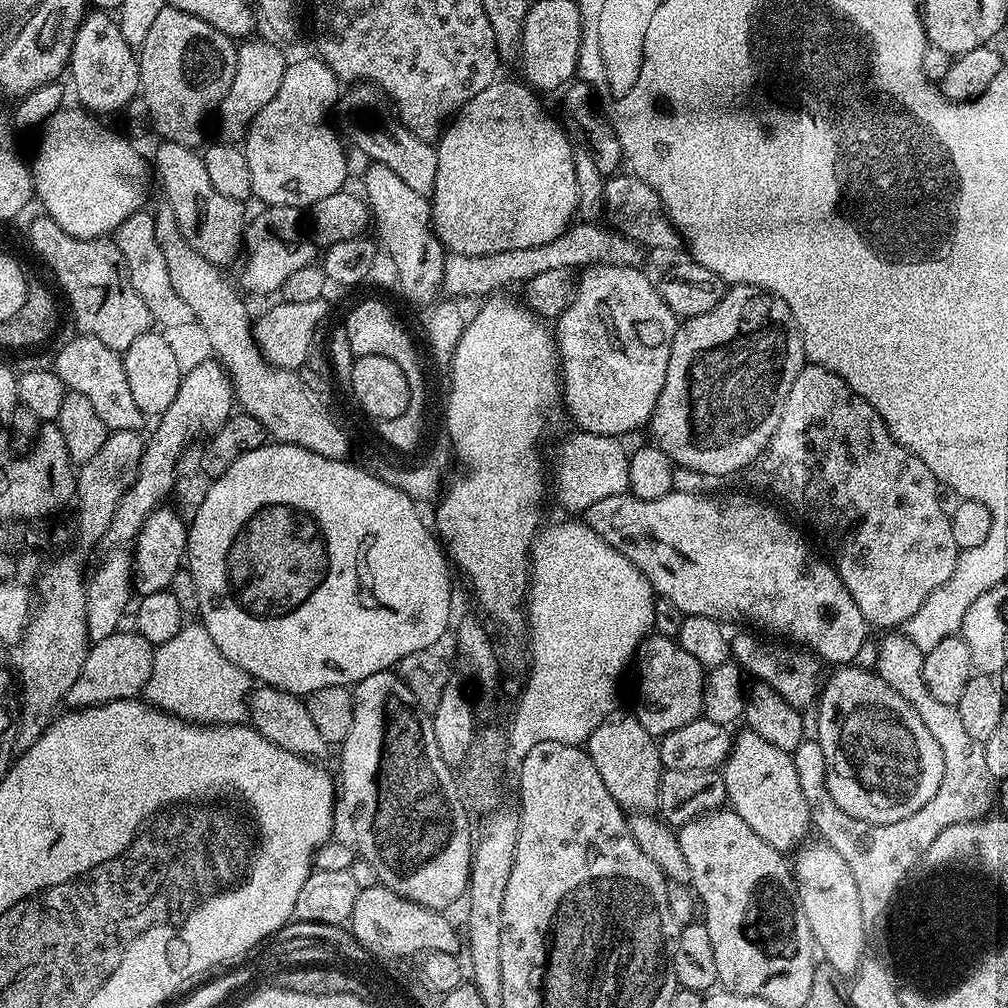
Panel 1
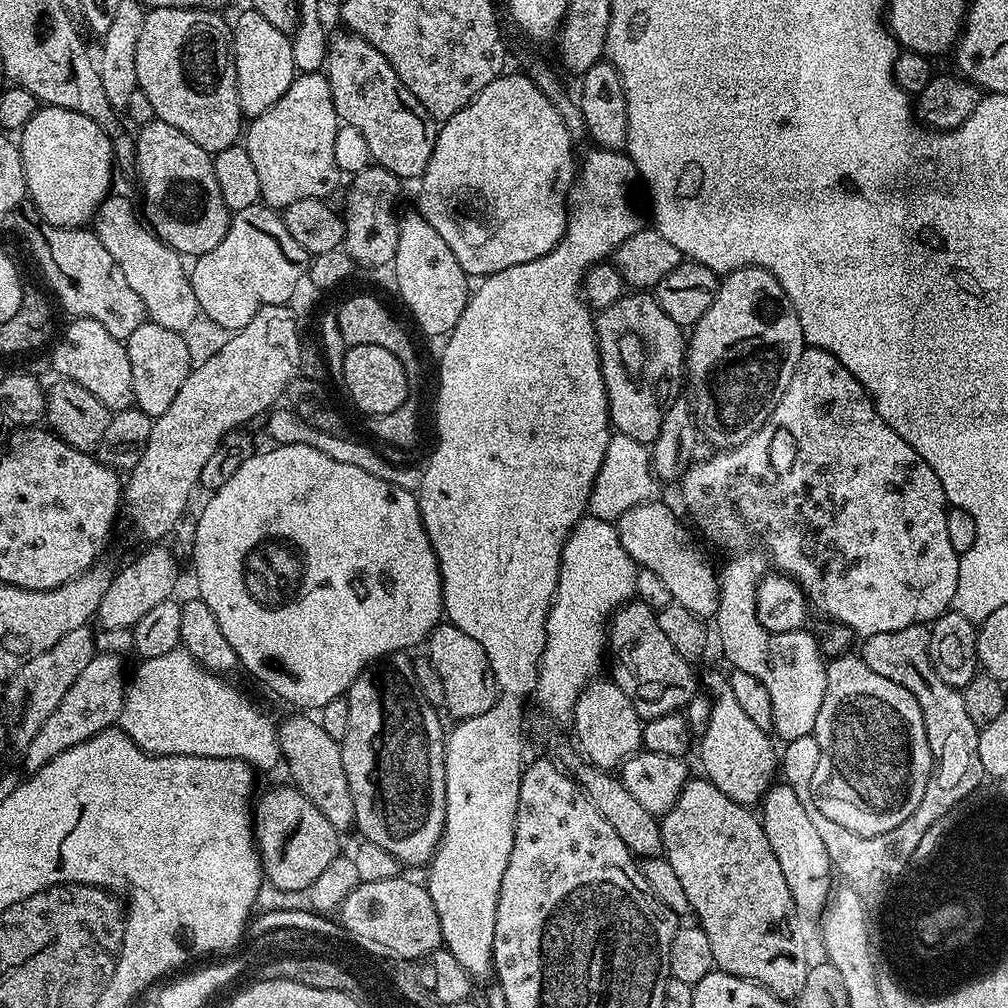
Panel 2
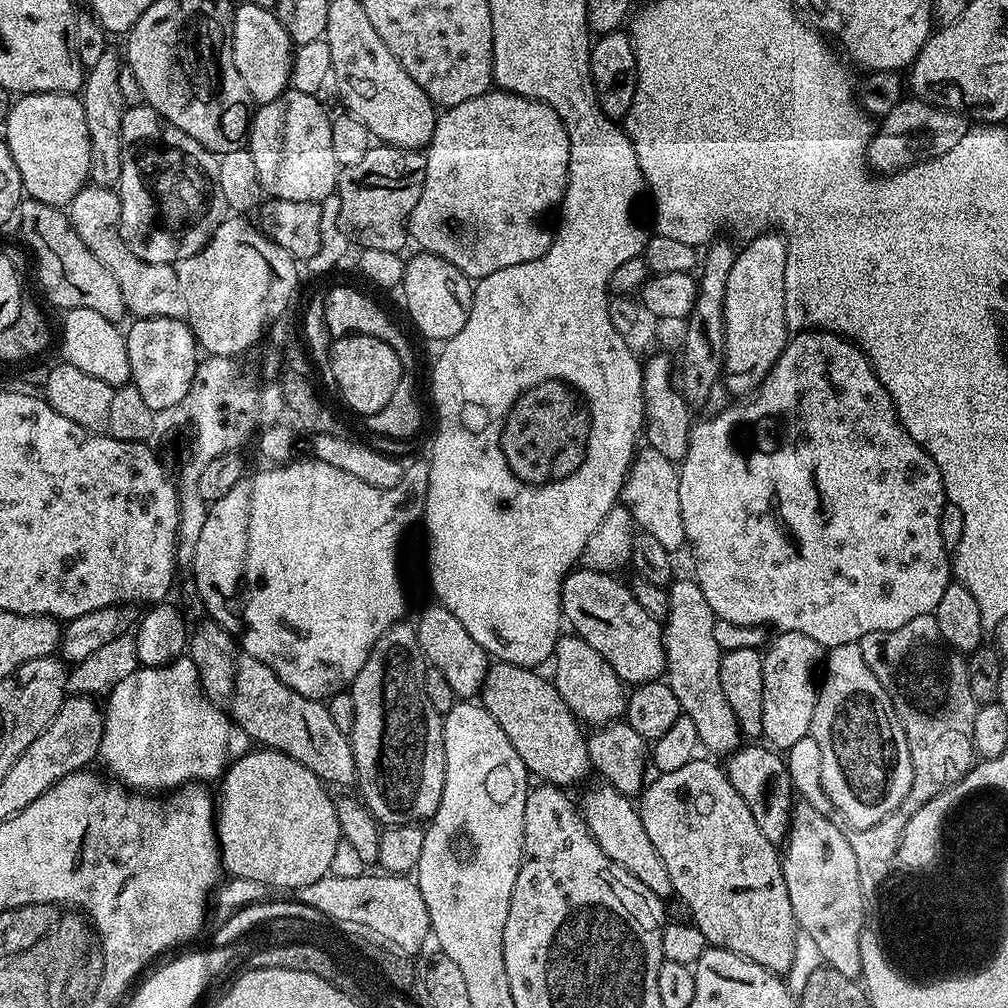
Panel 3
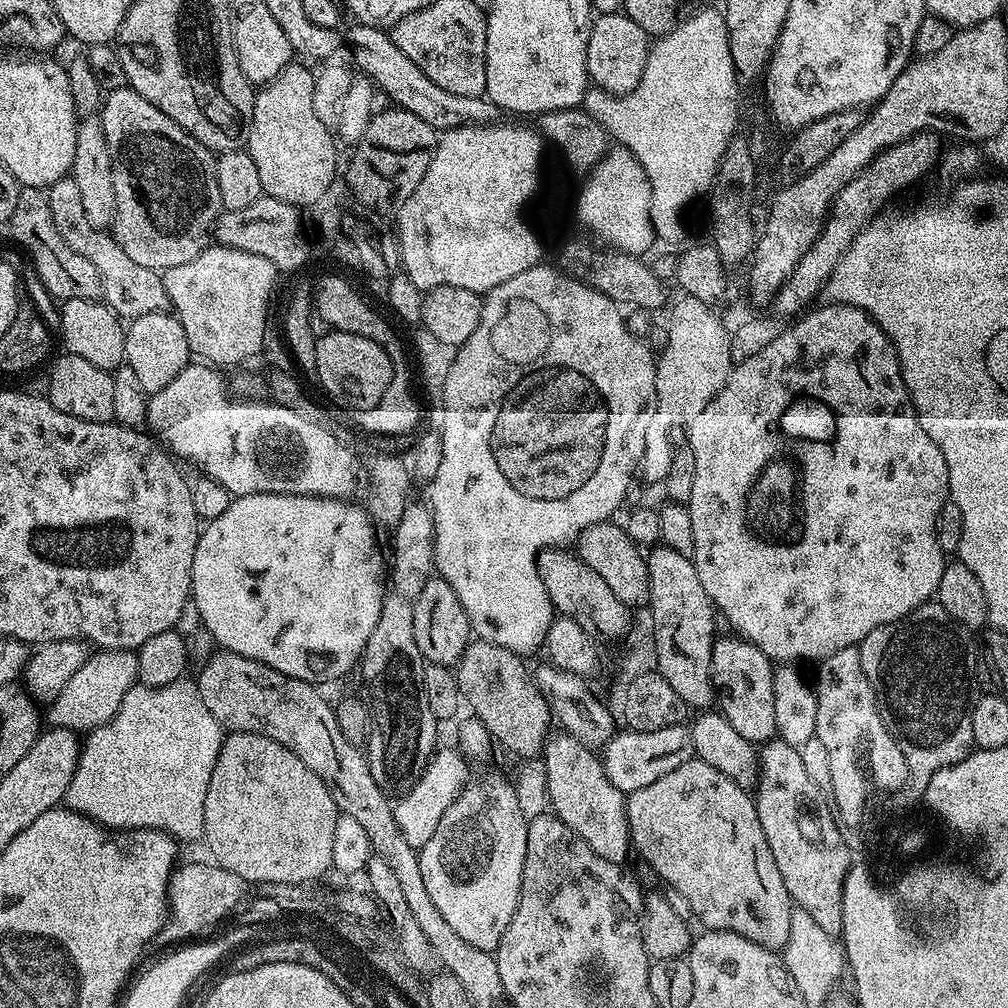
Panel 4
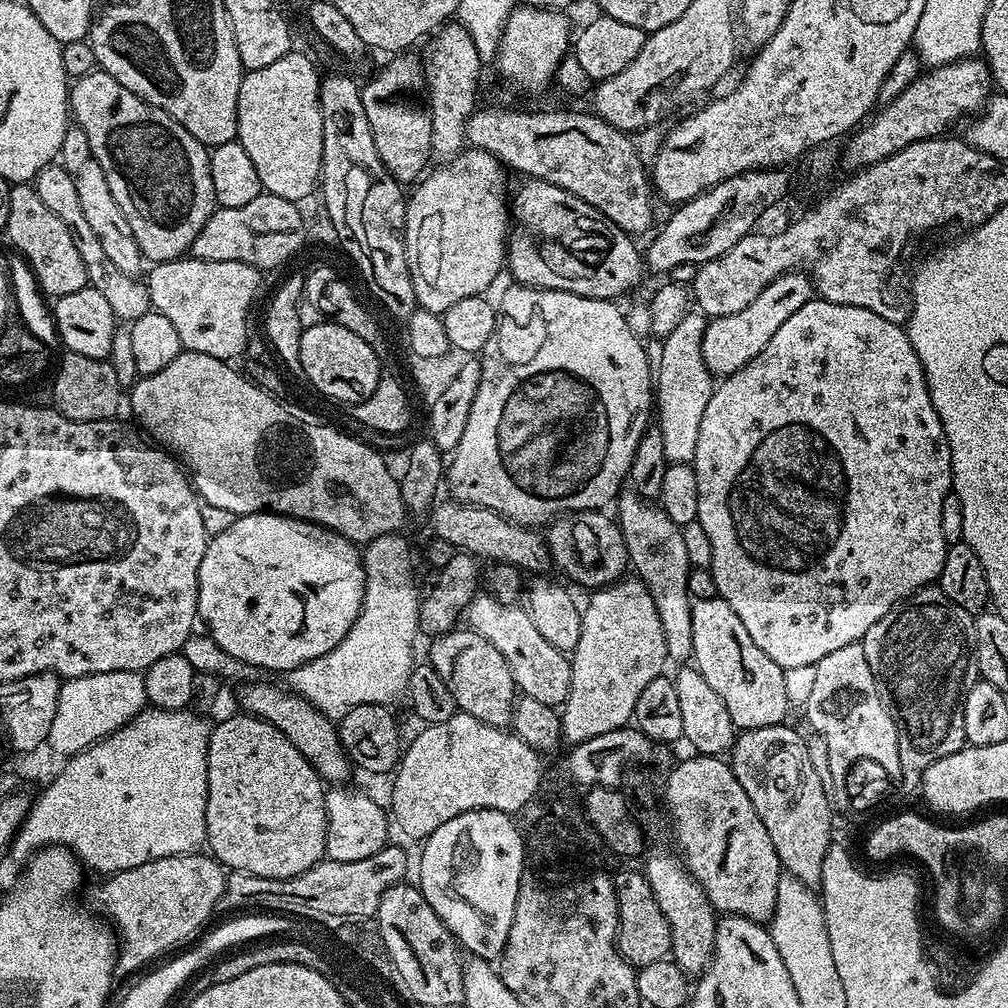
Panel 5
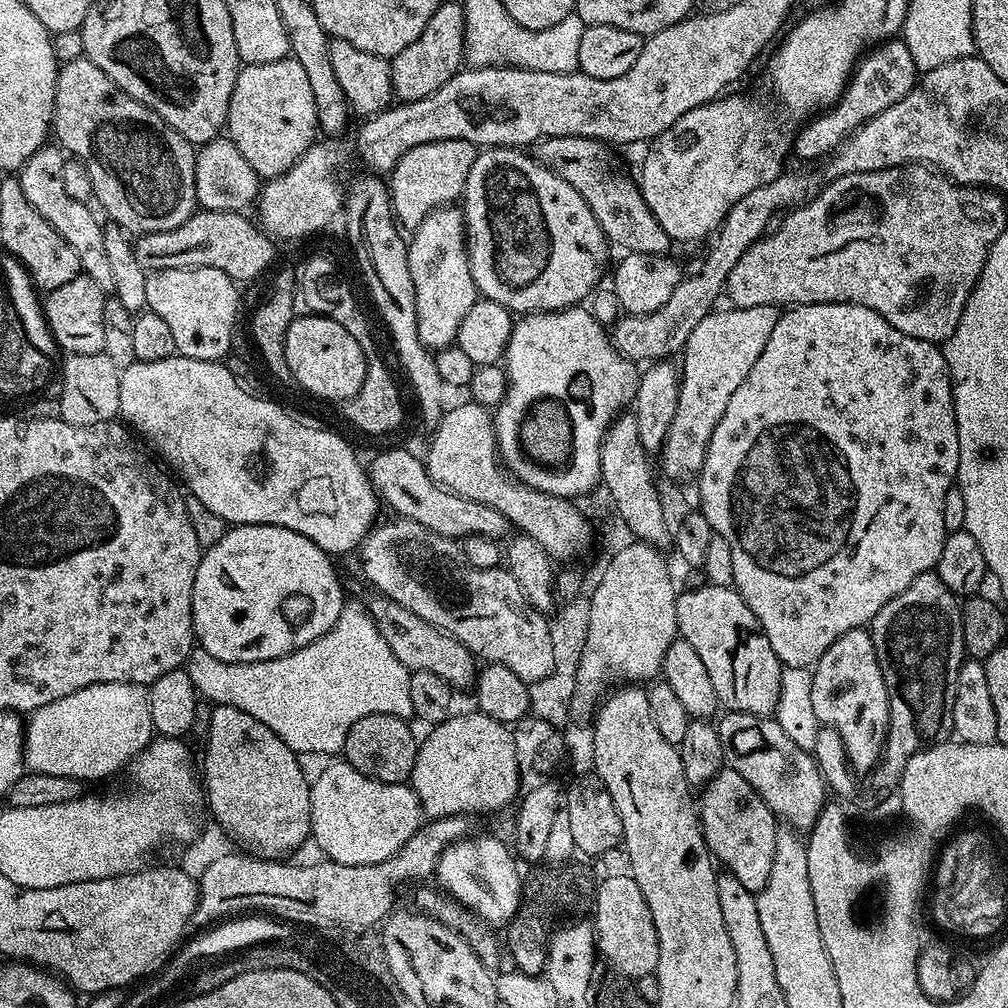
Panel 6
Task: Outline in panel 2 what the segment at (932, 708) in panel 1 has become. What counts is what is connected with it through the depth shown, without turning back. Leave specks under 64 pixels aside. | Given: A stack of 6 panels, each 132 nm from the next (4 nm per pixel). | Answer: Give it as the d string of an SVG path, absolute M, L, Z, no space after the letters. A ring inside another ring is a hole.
M922 624L906 626L906 630L890 630L890 634L874 634L863 641L862 659L874 674L882 674L882 678L890 678L890 682L898 682L918 702L922 710L922 718L926 726L926 742L932 751L932 777L926 782L926 794L922 794L922 802L914 814L910 814L908 825L899 824L881 836L863 836L846 830L846 826L838 826L818 810L812 797L812 779L814 769L818 767L818 758L822 750L818 750L818 738L815 734L794 738L783 745L778 756L778 768L782 773L783 783L798 794L798 802L806 809L810 823L818 830L818 835L826 846L826 854L832 860L833 869L845 876L847 887L859 893L878 891L885 879L896 872L904 860L910 862L914 850L918 850L918 842L926 834L928 824L916 824L926 814L943 814L969 799L985 783L986 777L982 758L978 758L978 738L980 728L966 714L966 702L963 691L951 688L934 670L928 653L929 629Z

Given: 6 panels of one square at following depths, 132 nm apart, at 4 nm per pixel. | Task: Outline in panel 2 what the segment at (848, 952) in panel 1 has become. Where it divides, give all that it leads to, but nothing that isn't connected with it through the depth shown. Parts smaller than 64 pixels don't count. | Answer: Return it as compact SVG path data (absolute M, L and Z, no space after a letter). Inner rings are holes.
M773 783L762 801L763 808L764 833L770 842L770 850L774 850L782 866L782 875L786 877L786 886L790 886L796 908L805 917L819 917L827 908L834 891L834 869L818 830L810 823L810 817L806 815L802 802L798 802L798 794L794 794L794 790L790 790L786 783Z

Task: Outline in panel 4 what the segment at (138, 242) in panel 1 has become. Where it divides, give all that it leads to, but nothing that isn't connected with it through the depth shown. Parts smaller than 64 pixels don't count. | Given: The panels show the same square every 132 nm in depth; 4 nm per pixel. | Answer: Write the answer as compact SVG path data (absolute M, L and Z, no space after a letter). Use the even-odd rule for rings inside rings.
M71 175L63 176L58 182L51 184L46 195L54 226L58 226L66 246L70 246L74 254L82 254L82 258L86 258L86 262L92 263L94 270L98 270L103 303L114 309L121 320L131 322L134 318L142 318L142 314L169 311L163 275L157 269L138 266L138 262L133 262L126 255L126 250L122 250L115 236L88 221L78 186Z

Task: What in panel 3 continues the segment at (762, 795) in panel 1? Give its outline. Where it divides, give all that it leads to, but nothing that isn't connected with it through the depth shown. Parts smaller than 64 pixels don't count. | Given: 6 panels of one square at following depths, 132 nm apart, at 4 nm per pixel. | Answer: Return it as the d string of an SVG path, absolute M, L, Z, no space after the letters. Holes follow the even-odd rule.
M673 579L668 592L668 614L662 621L666 683L674 690L674 698L678 698L681 713L694 722L699 743L708 747L713 757L727 758L741 747L742 733L722 691L722 647L716 637L716 626L717 616L710 610L710 602L706 602L706 594L702 594L695 579Z

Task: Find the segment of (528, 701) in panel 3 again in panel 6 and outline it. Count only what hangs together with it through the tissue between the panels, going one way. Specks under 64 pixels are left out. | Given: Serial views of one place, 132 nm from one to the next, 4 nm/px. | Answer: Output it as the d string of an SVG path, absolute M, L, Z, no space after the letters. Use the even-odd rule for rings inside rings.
M376 594L373 597L370 611L378 630L382 638L386 638L386 646L394 650L394 658L398 658L398 662L402 662L409 673L433 672L456 690L471 689L475 685L478 660L461 640L444 632L438 625L426 622L426 618L418 618L418 614L406 610L406 606L394 602L389 596Z

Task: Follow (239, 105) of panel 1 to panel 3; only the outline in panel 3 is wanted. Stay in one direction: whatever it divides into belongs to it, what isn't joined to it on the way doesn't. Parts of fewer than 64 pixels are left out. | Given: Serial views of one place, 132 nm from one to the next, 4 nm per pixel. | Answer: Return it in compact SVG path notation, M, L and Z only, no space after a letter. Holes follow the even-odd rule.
M244 2L244 5L237 7L232 14L232 57L234 66L238 66L238 75L242 82L246 82L246 90L250 90L253 101L257 105L266 102L274 102L283 92L289 91L288 79L292 73L292 57L294 45L292 39L286 34L282 22L277 18L275 11L262 6L254 6L251 2Z

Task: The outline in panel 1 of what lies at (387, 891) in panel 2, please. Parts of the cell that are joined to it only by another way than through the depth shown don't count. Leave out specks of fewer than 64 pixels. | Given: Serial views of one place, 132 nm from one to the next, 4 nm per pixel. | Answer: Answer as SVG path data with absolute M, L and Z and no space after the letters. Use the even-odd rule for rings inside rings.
M377 886L361 888L358 902L354 902L354 914L350 921L350 931L358 943L373 957L413 956L419 957L426 952L446 950L459 953L462 948L462 936L444 917L443 911L435 908L423 908L410 902L388 888Z

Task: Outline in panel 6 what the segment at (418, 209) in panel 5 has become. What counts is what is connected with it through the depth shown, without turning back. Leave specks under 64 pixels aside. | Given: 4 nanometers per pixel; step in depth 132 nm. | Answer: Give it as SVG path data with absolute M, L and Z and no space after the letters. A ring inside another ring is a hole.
M459 207L435 208L411 233L407 241L410 278L414 278L418 338L429 350L455 345L458 326L470 314L478 293L468 265L468 245L464 239L464 213Z

